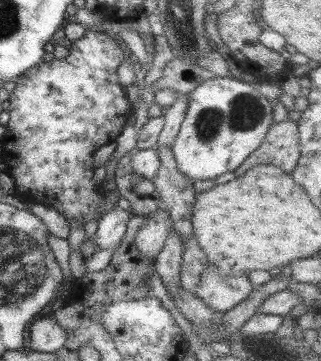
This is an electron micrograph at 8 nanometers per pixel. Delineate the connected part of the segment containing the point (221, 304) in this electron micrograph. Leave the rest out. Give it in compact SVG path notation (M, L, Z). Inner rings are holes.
M206 264L194 295L217 312L226 311L243 303L255 285L247 275L232 277L220 273L214 264Z

